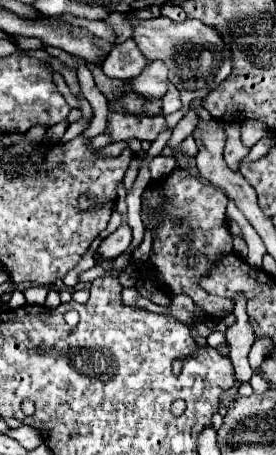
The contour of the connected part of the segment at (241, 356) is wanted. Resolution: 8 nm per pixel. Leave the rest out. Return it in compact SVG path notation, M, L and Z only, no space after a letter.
M236 296L236 308L234 308L234 316L236 322L230 324L226 328L226 338L228 344L232 348L230 352L230 360L236 368L236 386L242 386L246 382L250 382L252 376L252 368L248 364L248 352L254 344L254 332L248 324L248 314L246 314L246 298L244 296Z

